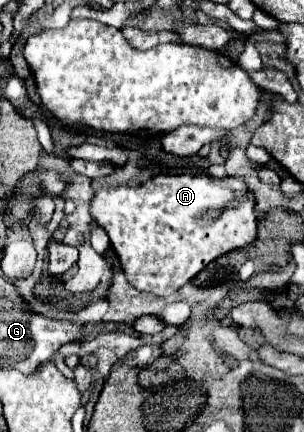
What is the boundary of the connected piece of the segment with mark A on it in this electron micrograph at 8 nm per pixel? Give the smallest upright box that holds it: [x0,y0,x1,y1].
[92,175,258,297]

